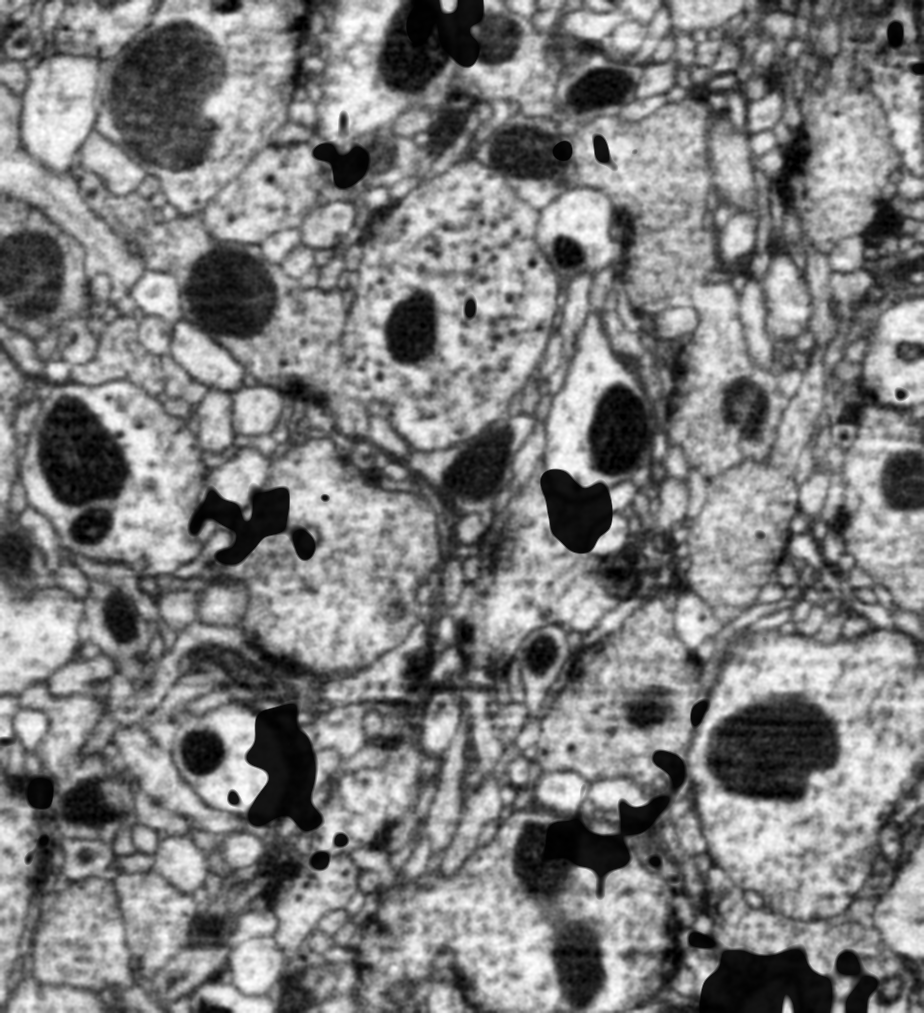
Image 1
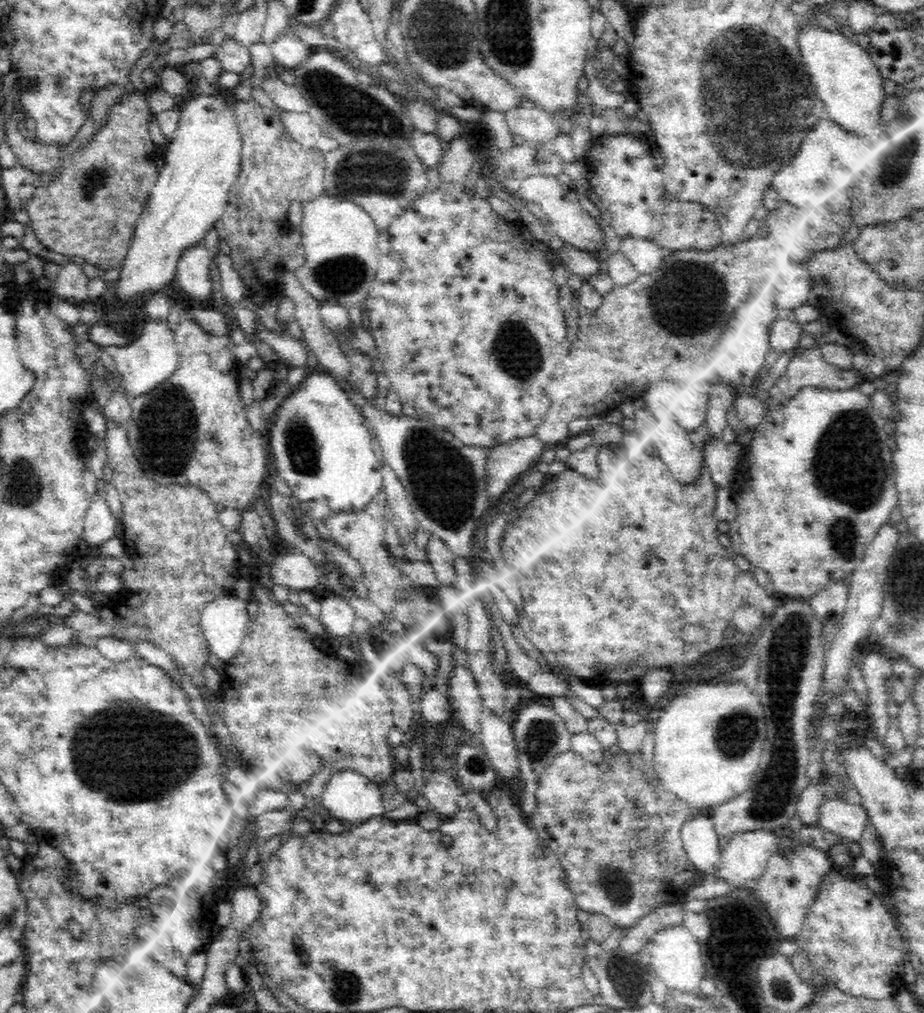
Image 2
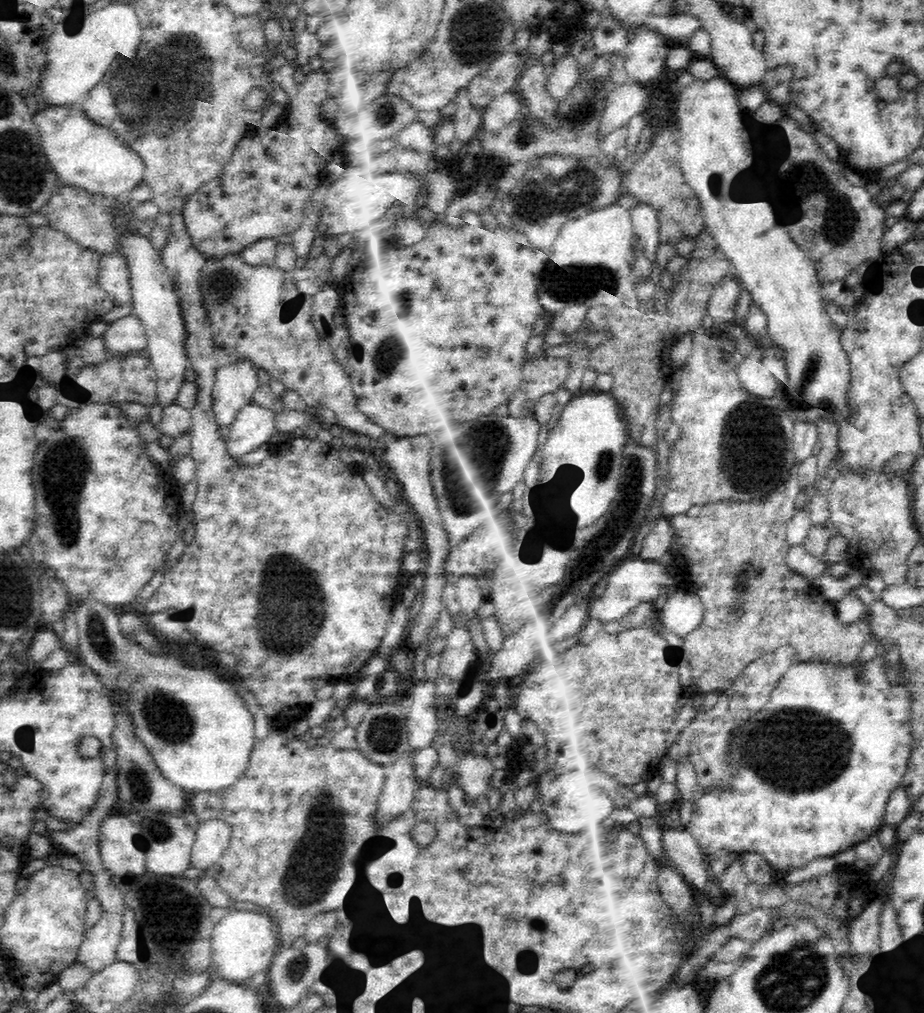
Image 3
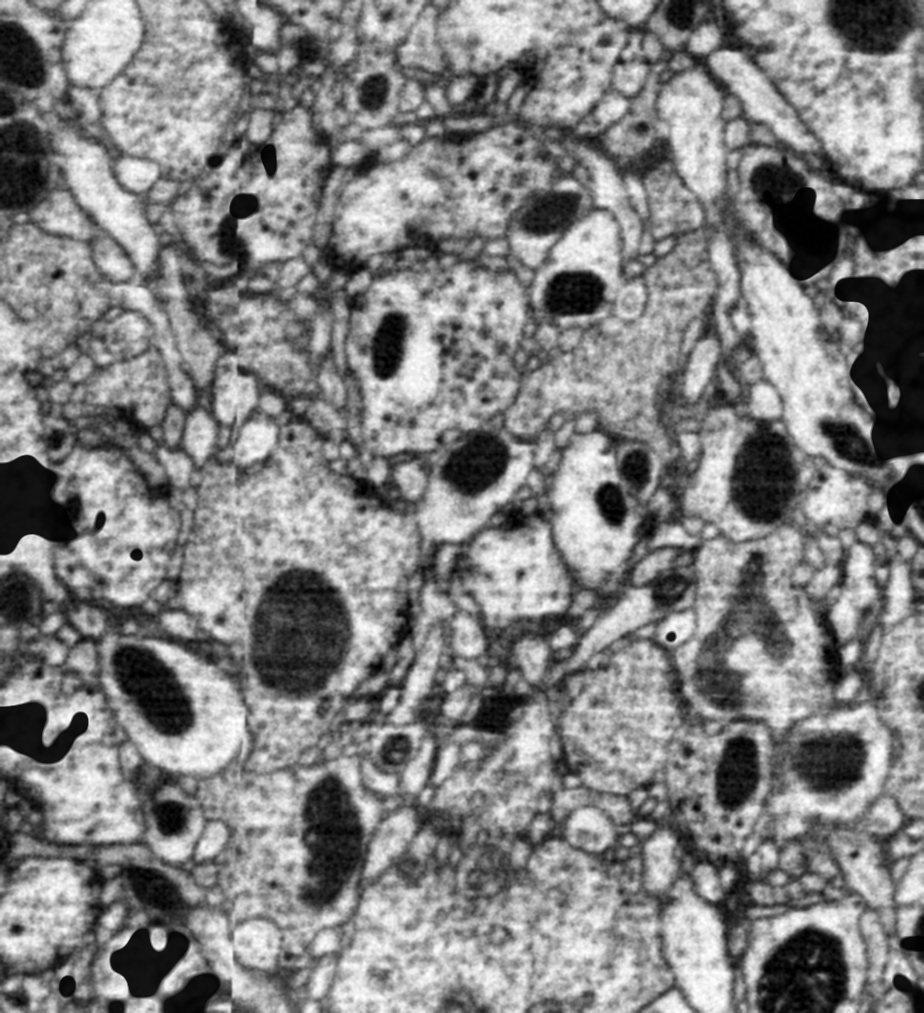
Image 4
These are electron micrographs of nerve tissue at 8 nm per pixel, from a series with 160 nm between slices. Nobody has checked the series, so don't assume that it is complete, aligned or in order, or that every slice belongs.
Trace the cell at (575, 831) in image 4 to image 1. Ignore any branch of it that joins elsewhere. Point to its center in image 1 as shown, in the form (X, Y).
(565, 793)

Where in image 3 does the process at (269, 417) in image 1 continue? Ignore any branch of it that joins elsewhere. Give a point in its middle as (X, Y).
(233, 383)

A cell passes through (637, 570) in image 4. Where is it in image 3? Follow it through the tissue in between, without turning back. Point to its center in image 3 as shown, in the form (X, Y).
(658, 542)

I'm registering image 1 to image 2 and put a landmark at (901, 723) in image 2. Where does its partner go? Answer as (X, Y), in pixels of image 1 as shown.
(26, 727)

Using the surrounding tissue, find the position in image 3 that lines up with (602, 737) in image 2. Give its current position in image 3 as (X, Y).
(316, 734)

